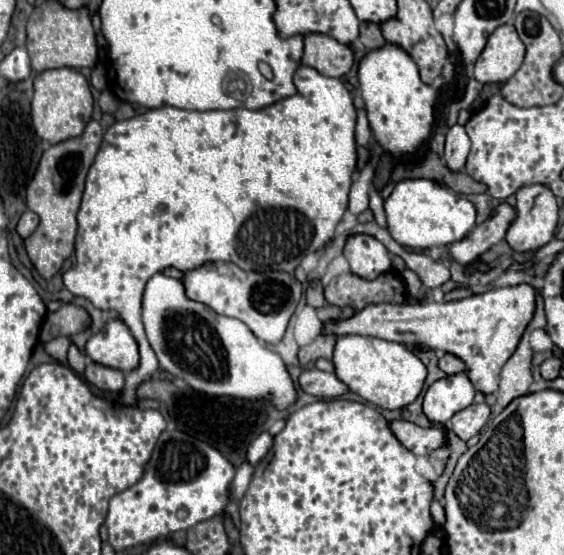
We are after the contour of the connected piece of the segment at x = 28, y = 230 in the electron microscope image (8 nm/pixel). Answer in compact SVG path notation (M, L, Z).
M26 210L16 224L16 232L20 234L20 238L28 238L36 230L36 226L38 226L38 216L34 212Z

